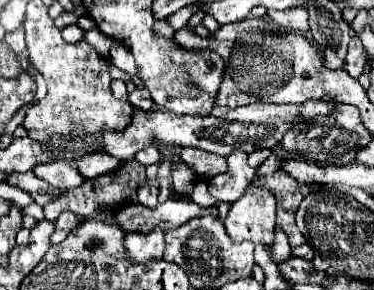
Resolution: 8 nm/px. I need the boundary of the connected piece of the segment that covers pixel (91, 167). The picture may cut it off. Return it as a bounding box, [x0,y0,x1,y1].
[73,153,123,177]

